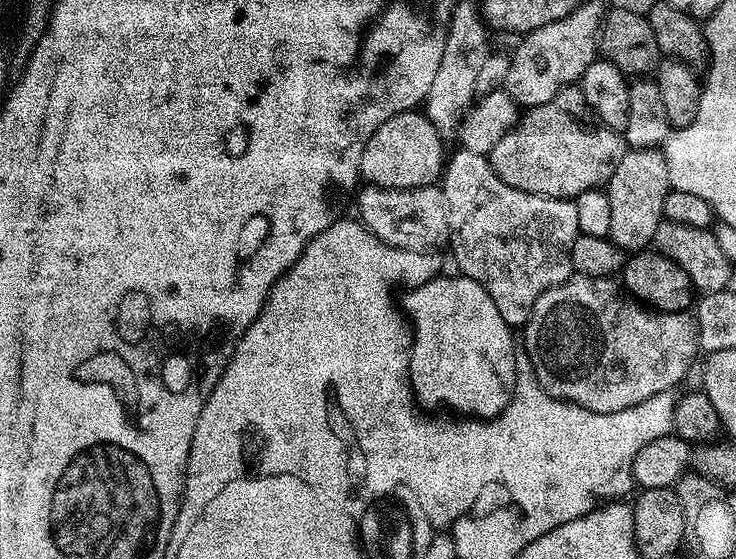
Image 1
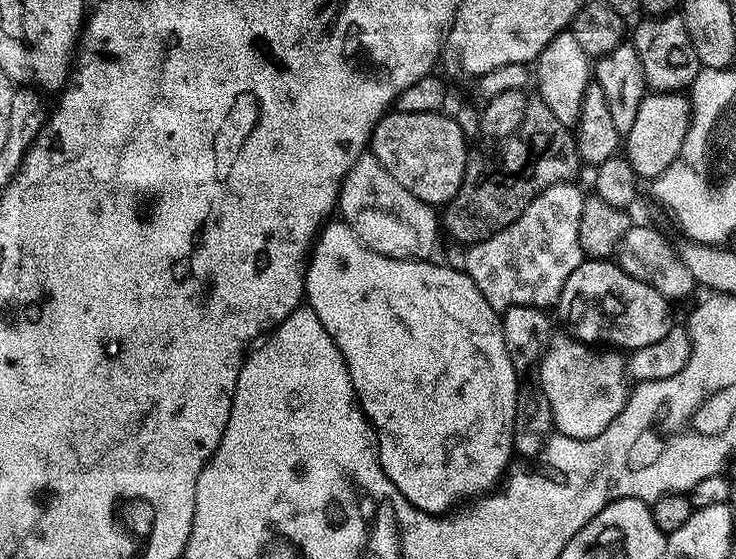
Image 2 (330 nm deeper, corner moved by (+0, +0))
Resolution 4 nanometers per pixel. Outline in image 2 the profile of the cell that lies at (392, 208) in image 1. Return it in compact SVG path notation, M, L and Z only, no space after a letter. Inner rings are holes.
M365 154L357 158L354 166L344 175L344 181L340 187L338 212L341 212L343 223L349 224L354 234L370 250L374 250L383 256L398 258L399 260L427 260L436 248L436 228L438 232L438 216L434 213L433 205L422 202L406 190L378 162L378 158L371 154Z

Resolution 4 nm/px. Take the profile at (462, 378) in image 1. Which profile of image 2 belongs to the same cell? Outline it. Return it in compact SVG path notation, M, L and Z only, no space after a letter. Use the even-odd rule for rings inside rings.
M325 223L319 229L318 235L311 245L304 270L304 295L307 307L311 308L314 314L318 314L318 322L322 322L326 334L330 334L330 338L344 355L348 373L354 382L356 403L360 405L364 412L364 419L372 425L372 431L376 434L376 451L380 454L380 465L384 467L384 473L390 478L390 482L396 489L412 505L423 512L444 514L455 509L452 507L459 500L469 499L468 501L471 501L473 498L485 495L489 490L497 487L496 479L500 475L503 477L509 471L508 463L511 462L512 456L514 457L512 439L516 421L518 373L510 362L510 354L506 354L506 338L502 334L500 325L501 313L495 312L490 306L490 302L486 302L486 298L482 298L482 290L478 290L478 286L468 277L468 273L459 267L456 269L447 268L444 264L432 264L431 259L399 260L383 256L367 248L356 237L349 224L331 223Z

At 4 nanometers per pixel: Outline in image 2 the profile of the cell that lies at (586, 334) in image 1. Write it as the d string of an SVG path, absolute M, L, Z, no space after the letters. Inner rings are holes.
M556 338L548 345L544 359L540 361L538 383L540 389L546 394L546 402L550 402L552 427L559 435L579 440L598 438L598 434L602 434L602 430L606 430L606 426L610 426L610 422L618 418L622 406L628 401L630 388L629 385L624 385L626 360L619 351L601 350L599 347L589 346L575 338L567 339Z

